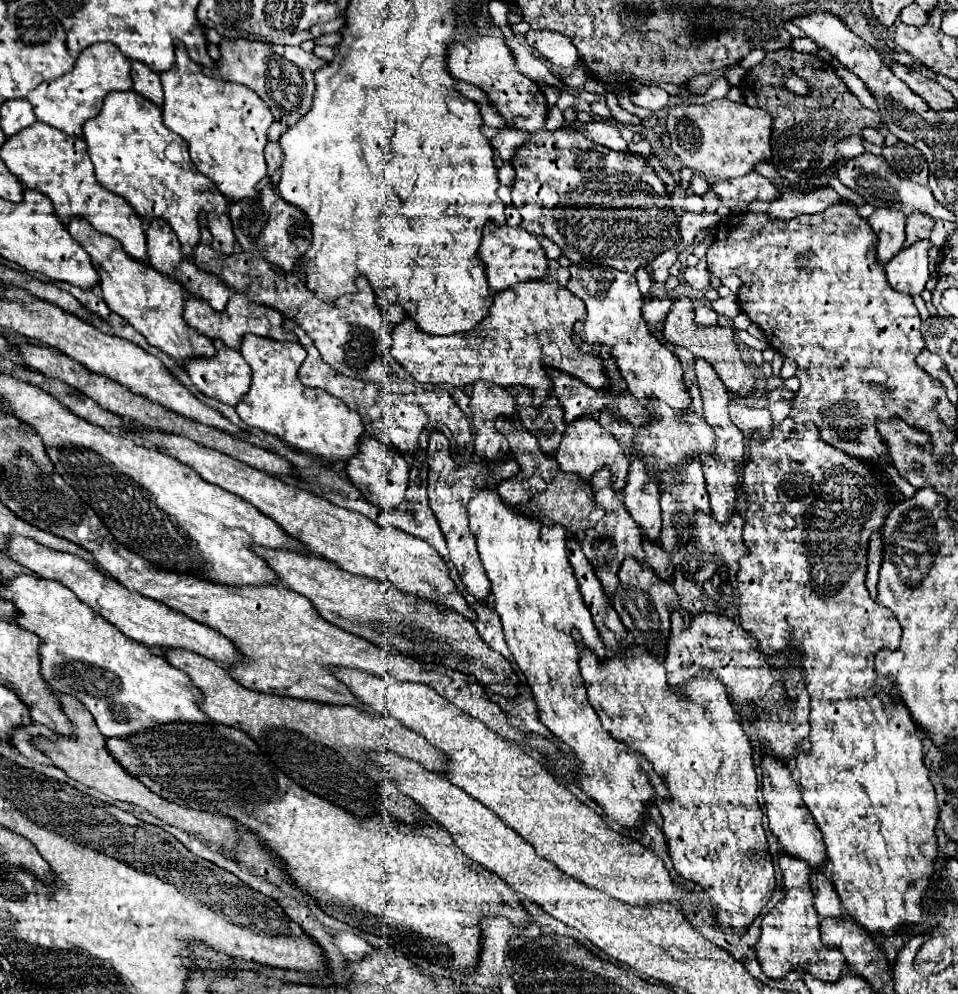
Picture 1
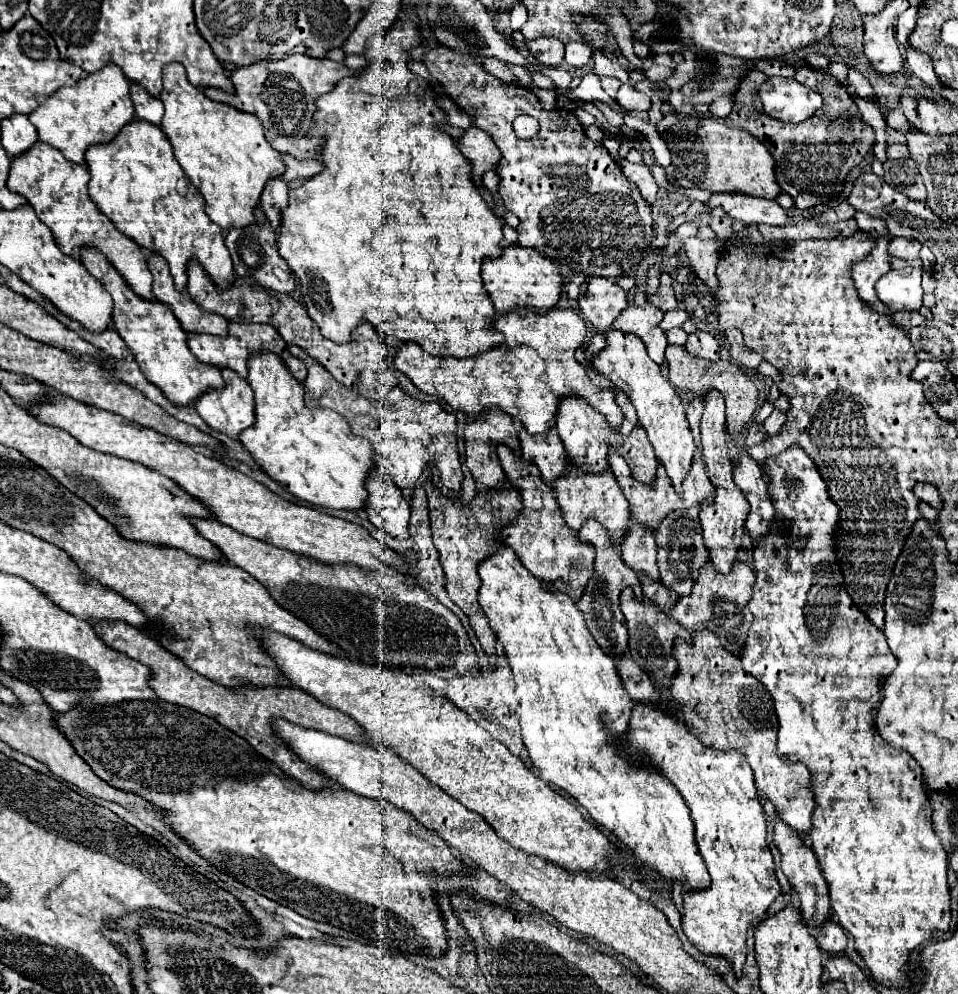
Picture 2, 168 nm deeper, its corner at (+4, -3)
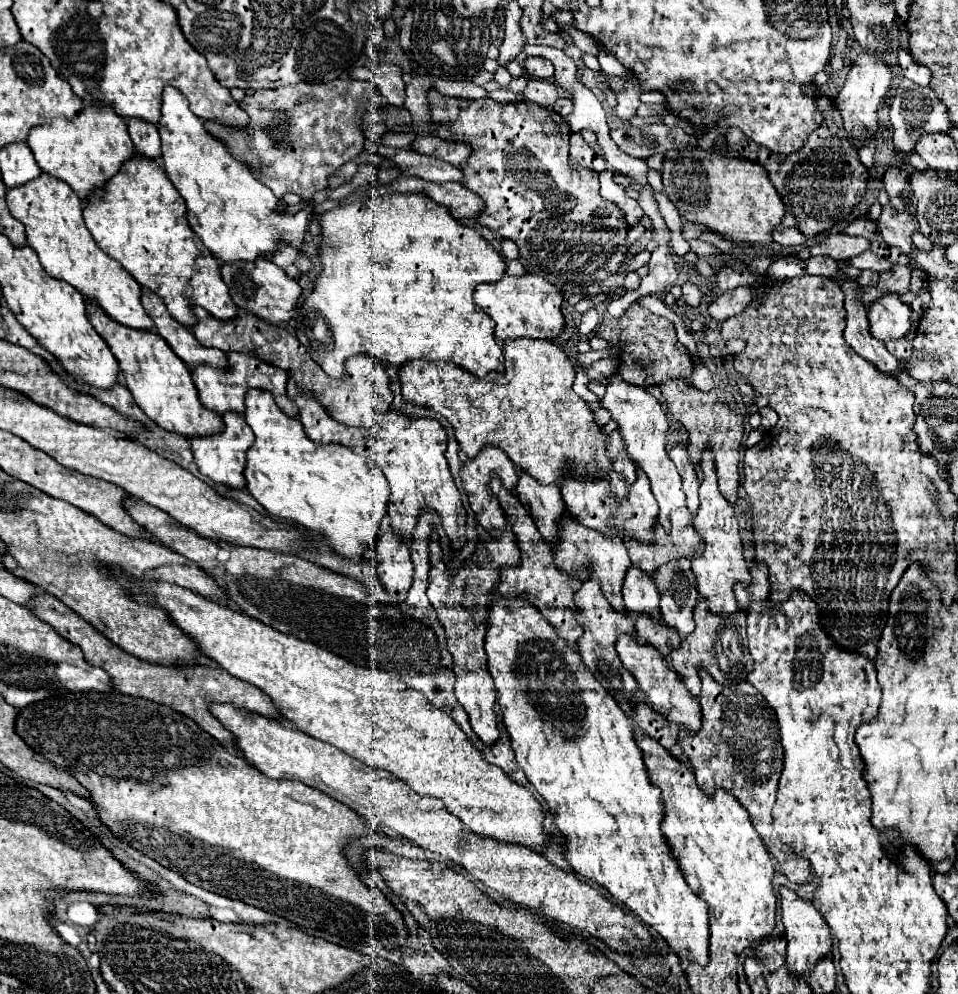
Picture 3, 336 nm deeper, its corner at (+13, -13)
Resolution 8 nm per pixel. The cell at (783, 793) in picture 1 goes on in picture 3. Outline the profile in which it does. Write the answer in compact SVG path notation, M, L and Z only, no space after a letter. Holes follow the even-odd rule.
M780 887L780 899L782 899L782 921L786 927L786 941L788 941L788 957L786 957L786 967L792 973L798 973L798 977L810 977L810 969L818 959L830 953L832 947L832 933L828 929L828 923L824 917L816 911L812 901L806 901L798 897L792 889Z

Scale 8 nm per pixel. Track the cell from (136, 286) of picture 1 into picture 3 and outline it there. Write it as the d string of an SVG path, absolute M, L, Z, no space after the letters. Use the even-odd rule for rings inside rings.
M86 301L86 311L90 323L104 337L114 357L118 359L118 365L124 373L124 383L130 389L134 401L152 421L156 421L160 427L168 431L176 431L186 437L214 435L222 431L222 417L218 417L218 413L202 405L198 389L194 389L188 365L184 365L184 361L170 349L170 345L156 331L142 331L118 325L118 321L108 317L96 301Z

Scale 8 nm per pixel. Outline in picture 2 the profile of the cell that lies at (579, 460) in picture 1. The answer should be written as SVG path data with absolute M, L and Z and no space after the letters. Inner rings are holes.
M569 465L567 475L557 479L553 489L557 493L557 501L559 501L559 507L563 511L563 519L567 523L567 527L571 527L575 533L579 533L579 529L589 519L595 519L607 529L607 533L611 535L611 543L619 545L623 541L631 513L629 513L629 503L623 497L623 493L621 493L621 489L619 489L611 471L605 471L601 475L587 475L581 469Z

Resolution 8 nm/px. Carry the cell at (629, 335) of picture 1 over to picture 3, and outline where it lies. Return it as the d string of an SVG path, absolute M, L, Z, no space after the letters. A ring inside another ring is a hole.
M614 371L614 375L610 377L610 381L606 385L606 395L600 399L600 405L604 409L608 409L612 413L612 417L616 419L616 423L622 431L624 443L628 447L630 459L648 475L652 493L660 505L658 523L666 529L666 525L670 525L670 513L678 507L684 507L686 503L684 503L684 491L682 491L682 477L680 477L674 461L666 453L668 419L666 419L666 413L664 413L660 401L654 395L650 395L644 387L624 381L622 375L618 375Z

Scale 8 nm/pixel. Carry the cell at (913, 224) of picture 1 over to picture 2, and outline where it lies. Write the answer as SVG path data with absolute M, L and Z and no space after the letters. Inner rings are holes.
M895 237L889 243L889 255L897 257L897 259L905 259L905 261L919 259L919 249L921 249L921 243L915 241L915 239Z

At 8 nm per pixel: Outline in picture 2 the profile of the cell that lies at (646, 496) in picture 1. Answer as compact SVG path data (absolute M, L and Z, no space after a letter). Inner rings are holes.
M631 523L619 549L621 549L623 563L627 563L627 567L631 567L639 577L647 575L659 581L655 533L643 529L639 523Z

